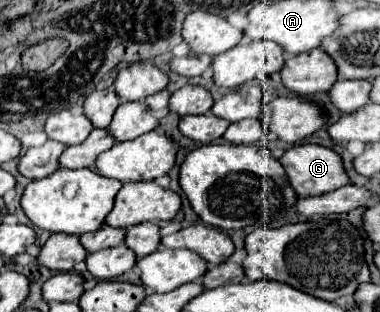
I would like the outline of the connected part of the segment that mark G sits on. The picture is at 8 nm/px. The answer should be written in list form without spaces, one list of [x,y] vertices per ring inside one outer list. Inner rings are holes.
[[[297,144],[297,146],[289,148],[279,158],[279,162],[285,168],[285,174],[291,182],[291,188],[295,190],[297,198],[319,196],[319,194],[325,194],[327,190],[335,190],[335,188],[345,186],[349,182],[345,170],[343,170],[341,156],[337,152],[333,152],[331,148],[325,148],[319,144]]]

